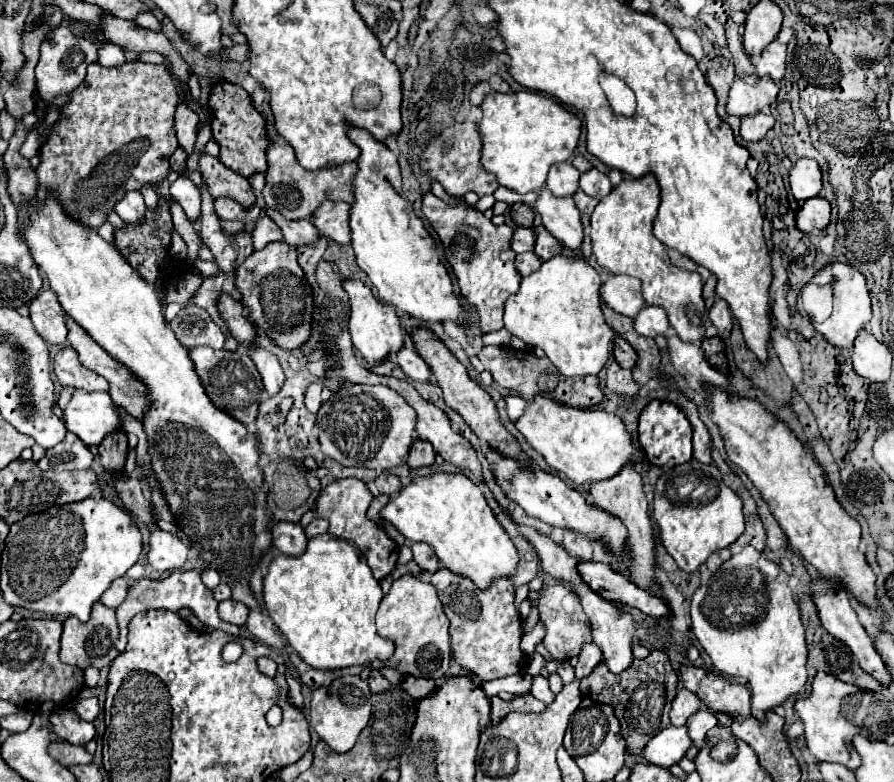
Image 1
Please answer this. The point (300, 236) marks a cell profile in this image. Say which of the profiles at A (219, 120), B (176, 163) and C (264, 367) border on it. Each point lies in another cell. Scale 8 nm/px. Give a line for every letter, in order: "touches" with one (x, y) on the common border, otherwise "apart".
A: apart
B: apart
C: apart

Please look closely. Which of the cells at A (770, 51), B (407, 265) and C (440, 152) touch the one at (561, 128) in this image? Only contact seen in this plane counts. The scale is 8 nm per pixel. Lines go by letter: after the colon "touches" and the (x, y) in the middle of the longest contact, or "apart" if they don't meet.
A: apart
B: apart
C: touches (481, 158)

